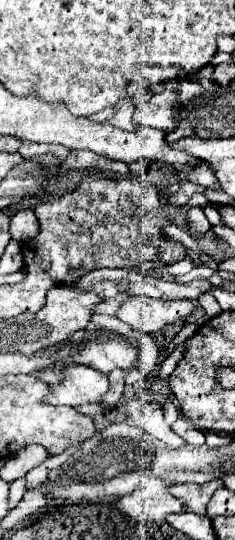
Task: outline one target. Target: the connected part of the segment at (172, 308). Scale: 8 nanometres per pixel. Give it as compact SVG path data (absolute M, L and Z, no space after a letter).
M131 297L117 311L117 317L141 333L155 333L165 325L189 317L193 311L195 303L189 299L165 301L153 297Z

